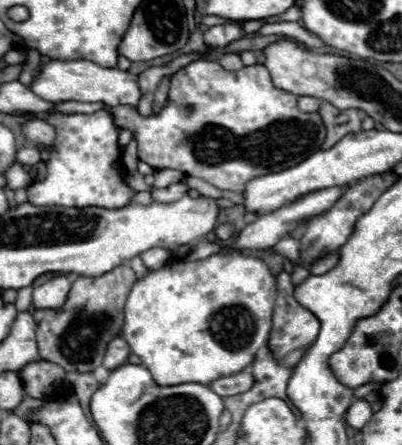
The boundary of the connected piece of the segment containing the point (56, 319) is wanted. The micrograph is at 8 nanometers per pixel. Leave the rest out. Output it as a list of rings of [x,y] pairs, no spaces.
[[[127,263],[101,277],[77,277],[61,309],[35,311],[39,357],[61,365],[69,373],[95,371],[103,361],[107,343],[123,329],[123,305],[135,281],[137,277]]]

